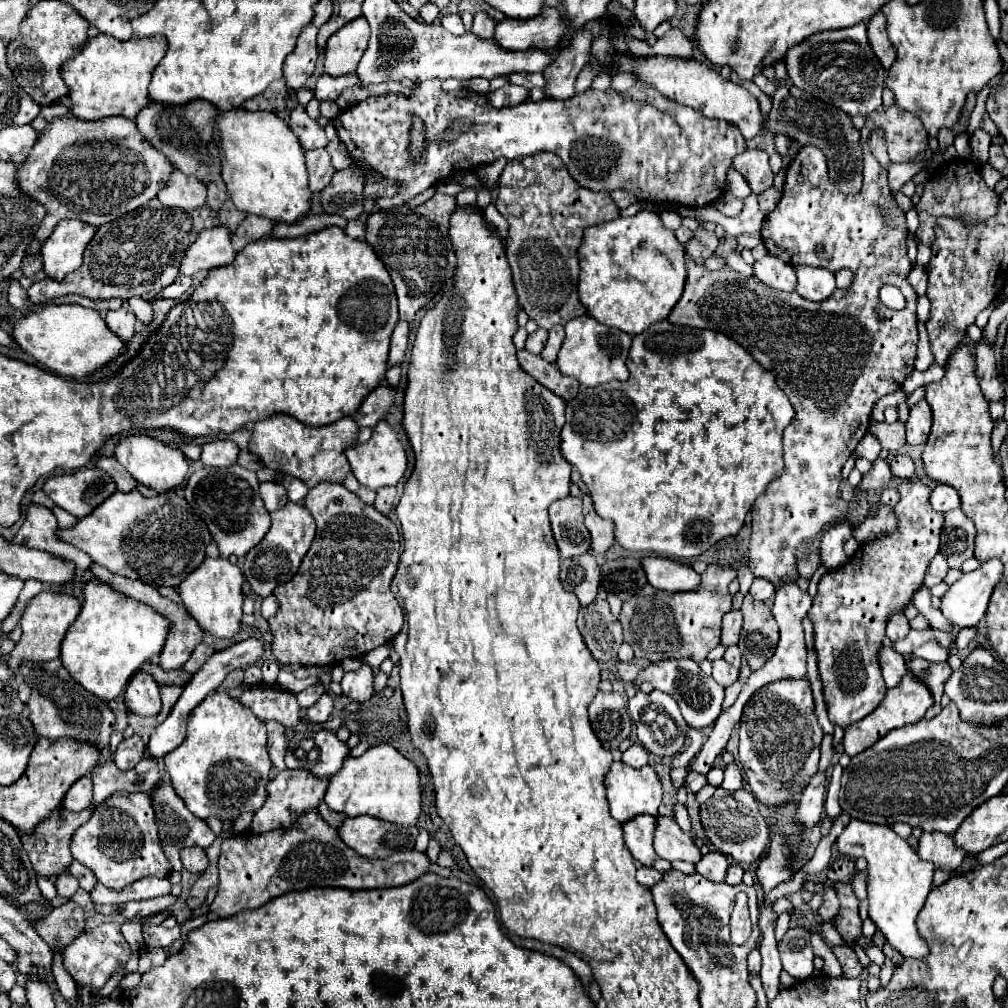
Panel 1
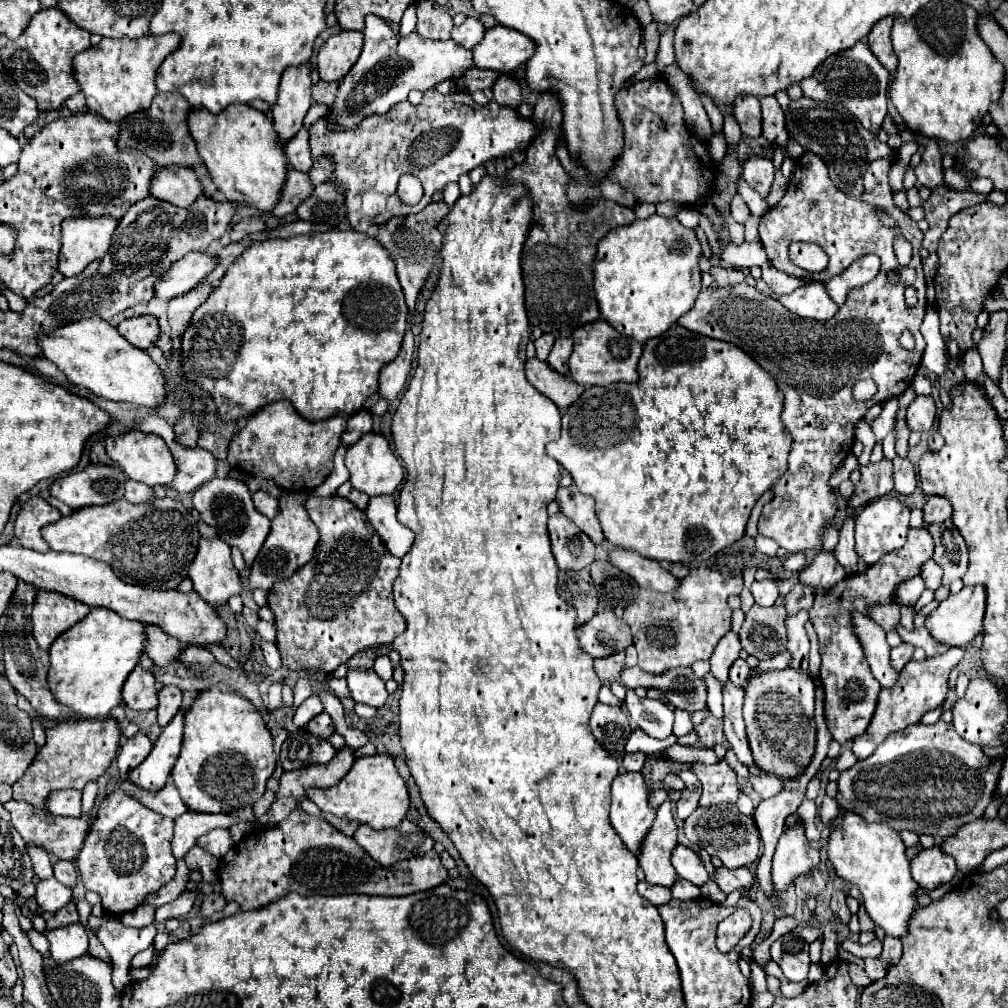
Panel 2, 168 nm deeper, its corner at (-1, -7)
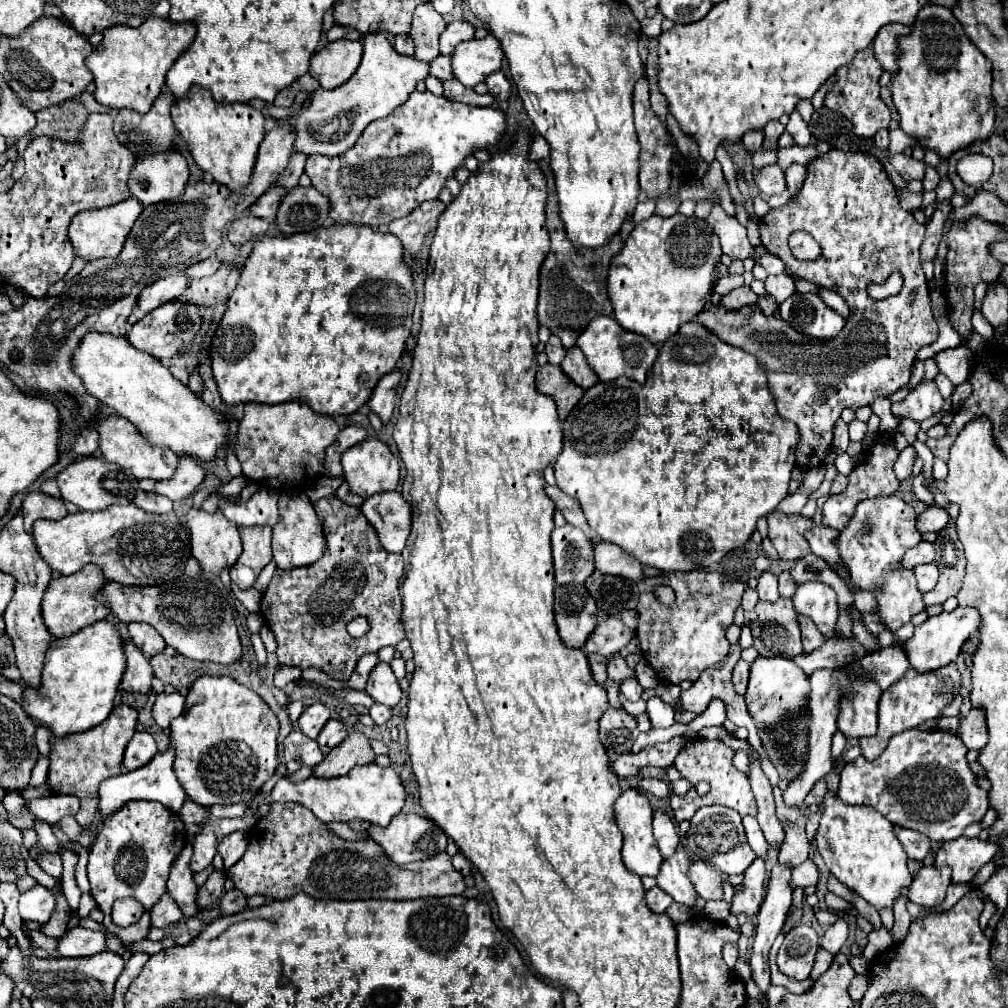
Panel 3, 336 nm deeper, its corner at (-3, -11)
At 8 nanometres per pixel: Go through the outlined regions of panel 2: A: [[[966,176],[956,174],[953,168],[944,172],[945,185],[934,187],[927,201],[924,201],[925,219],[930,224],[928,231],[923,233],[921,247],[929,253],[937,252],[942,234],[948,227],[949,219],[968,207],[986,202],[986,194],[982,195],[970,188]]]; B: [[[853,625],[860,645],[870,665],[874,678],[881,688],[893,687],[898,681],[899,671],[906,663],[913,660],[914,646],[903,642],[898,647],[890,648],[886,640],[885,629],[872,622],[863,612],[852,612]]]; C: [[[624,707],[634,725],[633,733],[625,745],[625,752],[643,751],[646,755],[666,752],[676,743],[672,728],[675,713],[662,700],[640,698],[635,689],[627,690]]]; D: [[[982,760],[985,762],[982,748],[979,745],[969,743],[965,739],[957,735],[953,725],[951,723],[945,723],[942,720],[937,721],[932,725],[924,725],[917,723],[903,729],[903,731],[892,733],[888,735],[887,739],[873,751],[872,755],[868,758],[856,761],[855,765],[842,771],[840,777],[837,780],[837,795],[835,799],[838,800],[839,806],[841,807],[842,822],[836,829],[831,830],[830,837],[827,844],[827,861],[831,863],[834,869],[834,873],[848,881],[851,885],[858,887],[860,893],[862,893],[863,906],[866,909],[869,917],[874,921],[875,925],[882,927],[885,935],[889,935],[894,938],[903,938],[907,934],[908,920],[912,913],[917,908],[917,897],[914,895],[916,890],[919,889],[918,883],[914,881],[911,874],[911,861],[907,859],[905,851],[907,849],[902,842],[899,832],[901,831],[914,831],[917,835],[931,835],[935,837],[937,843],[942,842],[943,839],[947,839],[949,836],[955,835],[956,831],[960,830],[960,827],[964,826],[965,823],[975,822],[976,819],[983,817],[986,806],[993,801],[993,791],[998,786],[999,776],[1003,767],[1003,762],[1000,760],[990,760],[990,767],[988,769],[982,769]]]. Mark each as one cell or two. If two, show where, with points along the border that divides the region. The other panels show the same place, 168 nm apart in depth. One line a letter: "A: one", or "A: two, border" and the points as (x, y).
A: two, border (945, 185), (947, 184), (957, 190), (969, 188)
B: two, border (891, 649), (889, 663), (898, 672)
C: two, border (634, 727), (641, 728), (655, 738), (664, 738), (671, 734)
D: two, border (841, 810), (844, 808), (854, 810), (870, 822), (883, 822), (898, 832)

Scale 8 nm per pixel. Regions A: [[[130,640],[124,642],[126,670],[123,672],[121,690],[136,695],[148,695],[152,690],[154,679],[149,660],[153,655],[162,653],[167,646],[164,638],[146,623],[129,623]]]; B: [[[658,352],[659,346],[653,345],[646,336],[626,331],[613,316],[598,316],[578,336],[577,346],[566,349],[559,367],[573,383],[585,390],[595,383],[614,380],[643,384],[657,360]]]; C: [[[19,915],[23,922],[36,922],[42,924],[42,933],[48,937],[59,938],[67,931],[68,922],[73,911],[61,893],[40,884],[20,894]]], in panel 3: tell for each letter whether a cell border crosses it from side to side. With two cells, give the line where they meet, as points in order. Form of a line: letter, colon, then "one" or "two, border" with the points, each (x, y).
A: two, border (130, 639), (139, 650), (148, 660)
B: two, border (577, 345), (589, 368), (599, 381)
C: two, border (55, 894), (55, 907), (49, 918), (42, 924)

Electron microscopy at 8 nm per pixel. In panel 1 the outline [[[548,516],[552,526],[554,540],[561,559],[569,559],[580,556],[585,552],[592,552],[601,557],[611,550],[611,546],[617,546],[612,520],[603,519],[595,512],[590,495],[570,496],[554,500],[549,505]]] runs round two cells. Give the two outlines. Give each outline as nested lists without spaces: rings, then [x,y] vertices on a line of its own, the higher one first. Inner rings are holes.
[[[583,493],[584,524],[591,536],[590,549],[594,555],[601,557],[617,546],[612,520],[603,519],[595,512],[590,495]]]
[[[570,496],[554,500],[548,516],[561,559],[591,552],[591,536],[584,524],[583,497]]]

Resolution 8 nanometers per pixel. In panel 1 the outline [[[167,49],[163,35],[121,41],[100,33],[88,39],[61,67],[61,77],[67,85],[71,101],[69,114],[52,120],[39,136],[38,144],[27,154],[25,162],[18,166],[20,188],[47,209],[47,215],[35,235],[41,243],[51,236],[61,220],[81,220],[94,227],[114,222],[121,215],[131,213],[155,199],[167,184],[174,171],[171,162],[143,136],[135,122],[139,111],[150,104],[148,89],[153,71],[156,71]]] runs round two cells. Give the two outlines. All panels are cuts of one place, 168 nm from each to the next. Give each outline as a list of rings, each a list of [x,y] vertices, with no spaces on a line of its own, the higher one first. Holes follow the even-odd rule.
[[[100,33],[88,39],[85,45],[61,67],[61,77],[68,88],[68,113],[76,120],[92,123],[111,116],[129,120],[138,117],[150,101],[149,84],[153,71],[163,60],[168,45],[163,35],[148,38],[132,37],[125,41]]]
[[[70,114],[53,119],[24,161],[18,166],[20,188],[47,209],[47,215],[35,235],[41,243],[51,236],[61,220],[81,220],[98,227],[135,211],[158,196],[174,171],[171,162],[143,136],[136,122],[123,116],[111,116],[92,123],[76,120]]]

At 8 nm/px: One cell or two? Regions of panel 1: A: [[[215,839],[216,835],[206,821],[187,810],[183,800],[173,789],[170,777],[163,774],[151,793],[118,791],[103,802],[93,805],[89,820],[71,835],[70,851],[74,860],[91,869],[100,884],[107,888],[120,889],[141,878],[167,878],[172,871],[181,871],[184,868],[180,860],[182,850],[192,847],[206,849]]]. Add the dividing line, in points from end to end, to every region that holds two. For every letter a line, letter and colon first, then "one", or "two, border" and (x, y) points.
A: two, border (148, 793), (147, 795), (154, 813), (158, 844), (172, 870)

